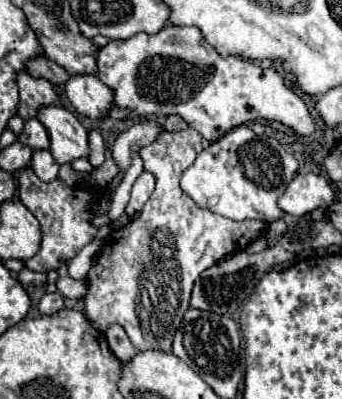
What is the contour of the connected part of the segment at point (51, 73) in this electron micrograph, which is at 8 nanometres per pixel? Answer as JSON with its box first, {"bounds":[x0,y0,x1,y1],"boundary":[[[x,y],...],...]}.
{"bounds":[26,57,70,85],"boundary":[[[36,57],[36,59],[28,61],[26,69],[28,69],[28,73],[32,77],[46,79],[46,81],[50,81],[54,85],[64,85],[68,81],[68,77],[70,77],[60,65],[56,65],[54,61],[50,61],[46,57]]]}

